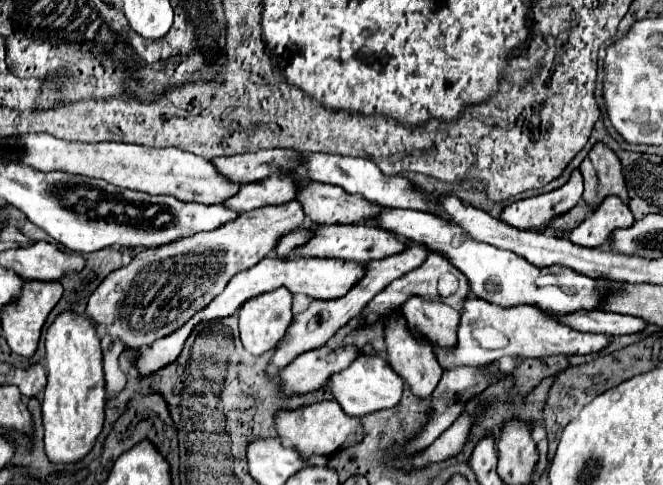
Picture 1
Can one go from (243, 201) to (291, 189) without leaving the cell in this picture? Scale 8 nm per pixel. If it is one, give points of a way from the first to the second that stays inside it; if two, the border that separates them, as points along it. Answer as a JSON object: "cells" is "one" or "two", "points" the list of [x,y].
{"cells":"one","points":[[270,195]]}

